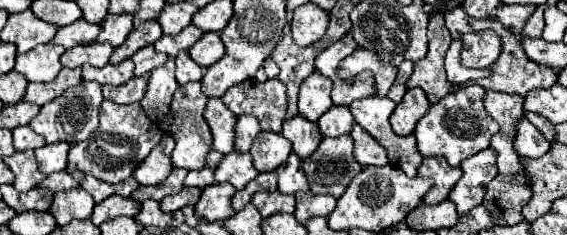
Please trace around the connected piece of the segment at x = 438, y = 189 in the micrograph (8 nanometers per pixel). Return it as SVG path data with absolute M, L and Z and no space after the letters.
M429 157L429 159L423 159L423 163L419 167L419 175L431 177L435 183L433 189L425 195L423 203L425 205L439 205L449 197L451 189L461 179L463 171L461 171L461 167L451 167L445 157Z

